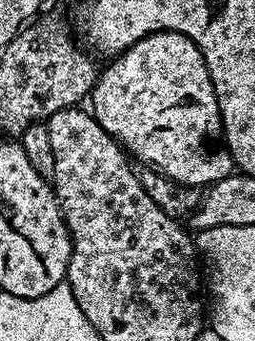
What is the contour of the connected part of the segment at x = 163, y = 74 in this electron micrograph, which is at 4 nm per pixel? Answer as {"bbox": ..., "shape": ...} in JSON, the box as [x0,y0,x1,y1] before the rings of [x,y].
{"bbox":[91,32,235,188],"shape":[[[155,32],[149,34],[143,40],[139,40],[129,50],[124,50],[122,54],[117,55],[108,63],[109,66],[106,70],[100,71],[97,83],[93,85],[93,92],[91,95],[91,113],[93,118],[99,125],[108,132],[109,135],[117,142],[120,142],[122,147],[134,159],[138,158],[138,163],[151,167],[152,170],[157,171],[158,174],[167,176],[173,182],[178,182],[184,186],[196,186],[198,188],[208,188],[213,183],[223,180],[229,174],[234,173],[235,167],[233,164],[233,157],[229,154],[229,151],[225,149],[222,142],[223,127],[221,125],[221,113],[219,112],[219,104],[217,103],[217,97],[213,91],[213,81],[209,75],[209,69],[205,63],[204,56],[199,52],[197,45],[192,42],[187,36],[183,36],[179,32]]]}

